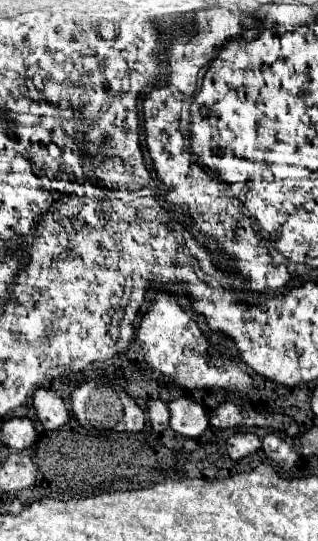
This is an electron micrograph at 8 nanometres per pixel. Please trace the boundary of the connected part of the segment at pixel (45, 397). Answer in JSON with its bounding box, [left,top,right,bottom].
[34,389,72,429]

